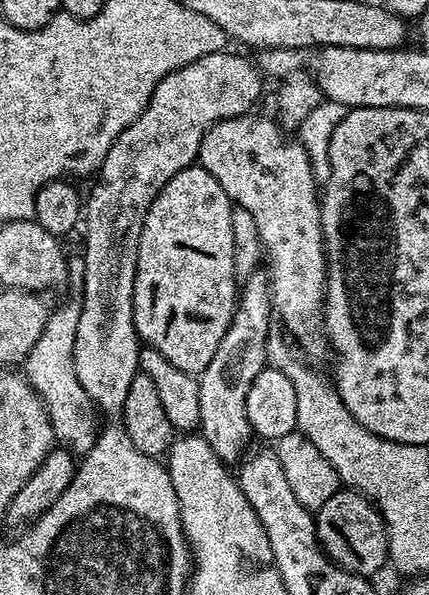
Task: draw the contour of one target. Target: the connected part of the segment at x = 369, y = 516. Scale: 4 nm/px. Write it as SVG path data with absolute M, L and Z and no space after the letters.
M350 489L335 491L333 497L329 497L329 501L325 501L325 505L317 508L314 512L314 517L317 537L323 547L323 552L339 567L346 567L348 571L352 571L355 575L375 577L375 574L383 566L385 568L388 566L387 536L383 526L383 517L379 513L379 508L366 495L361 495L358 491Z

